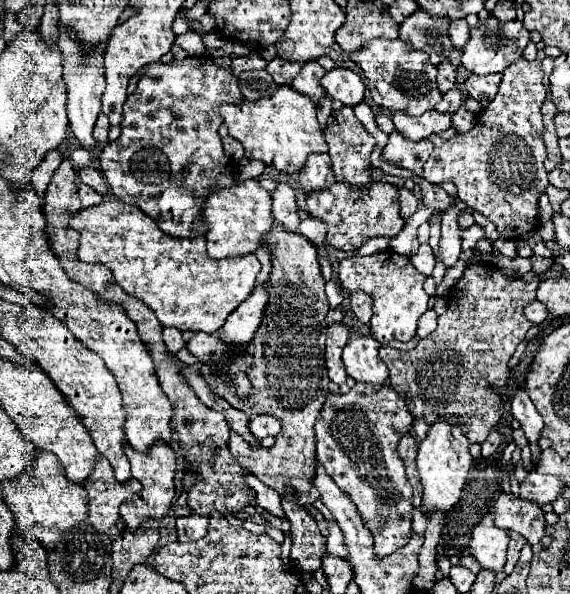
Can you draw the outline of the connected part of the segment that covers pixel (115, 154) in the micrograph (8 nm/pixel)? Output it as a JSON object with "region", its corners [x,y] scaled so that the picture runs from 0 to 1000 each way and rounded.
{"region":[[[326,96],[323,103],[302,103],[298,109],[284,109],[284,106],[267,106],[267,109],[256,109],[249,116],[249,130],[242,136],[242,146],[239,153],[225,163],[225,170],[218,173],[218,200],[211,207],[214,214],[214,224],[211,231],[200,237],[200,241],[189,241],[179,258],[175,258],[175,285],[193,311],[193,322],[196,328],[214,338],[214,342],[225,342],[225,345],[239,345],[249,359],[256,359],[260,365],[281,372],[281,375],[298,375],[298,379],[281,379],[284,389],[298,392],[298,399],[344,399],[344,396],[361,396],[361,379],[351,379],[354,372],[354,345],[358,345],[358,332],[365,332],[372,325],[372,318],[393,318],[393,315],[407,315],[414,311],[414,301],[411,300],[412,273],[405,271],[393,261],[393,251],[389,251],[389,237],[386,237],[386,227],[382,227],[382,214],[389,210],[389,194],[382,187],[382,180],[389,173],[425,173],[428,163],[421,160],[421,150],[418,150],[418,133],[382,113],[375,106],[372,96]]]}

